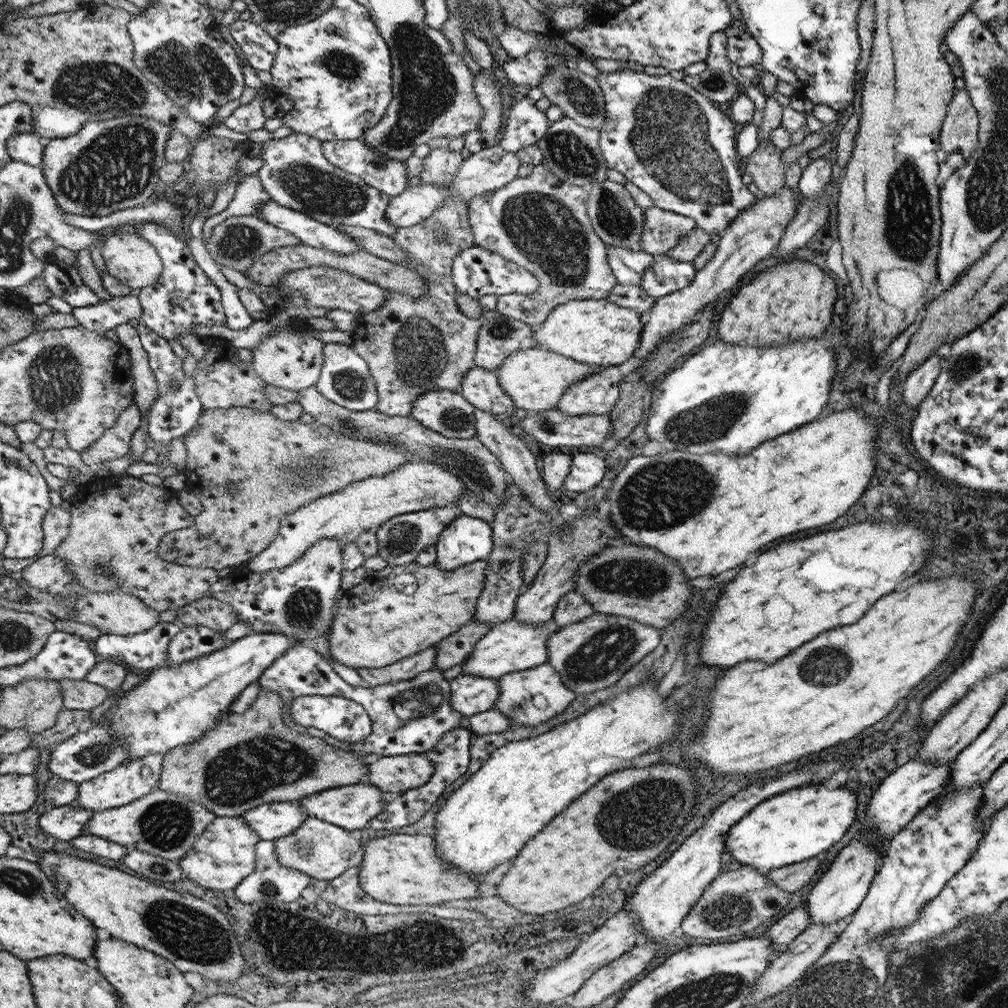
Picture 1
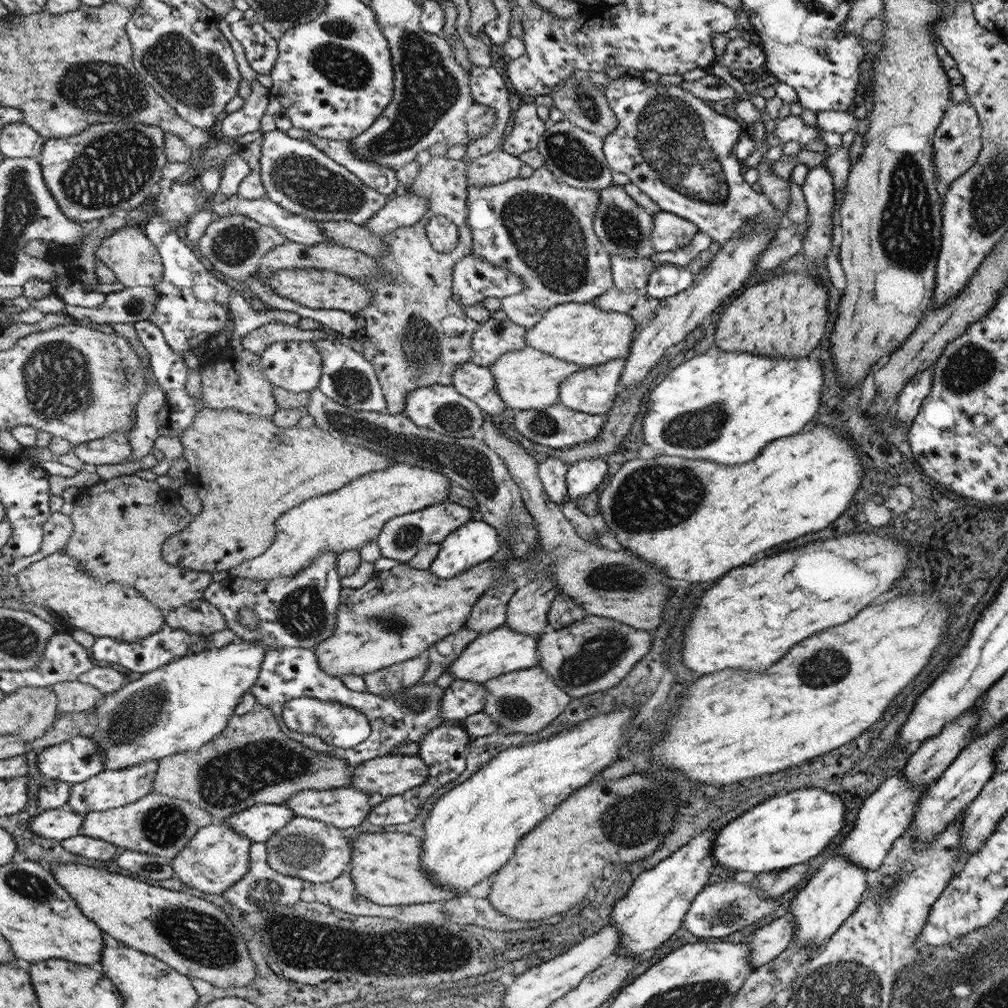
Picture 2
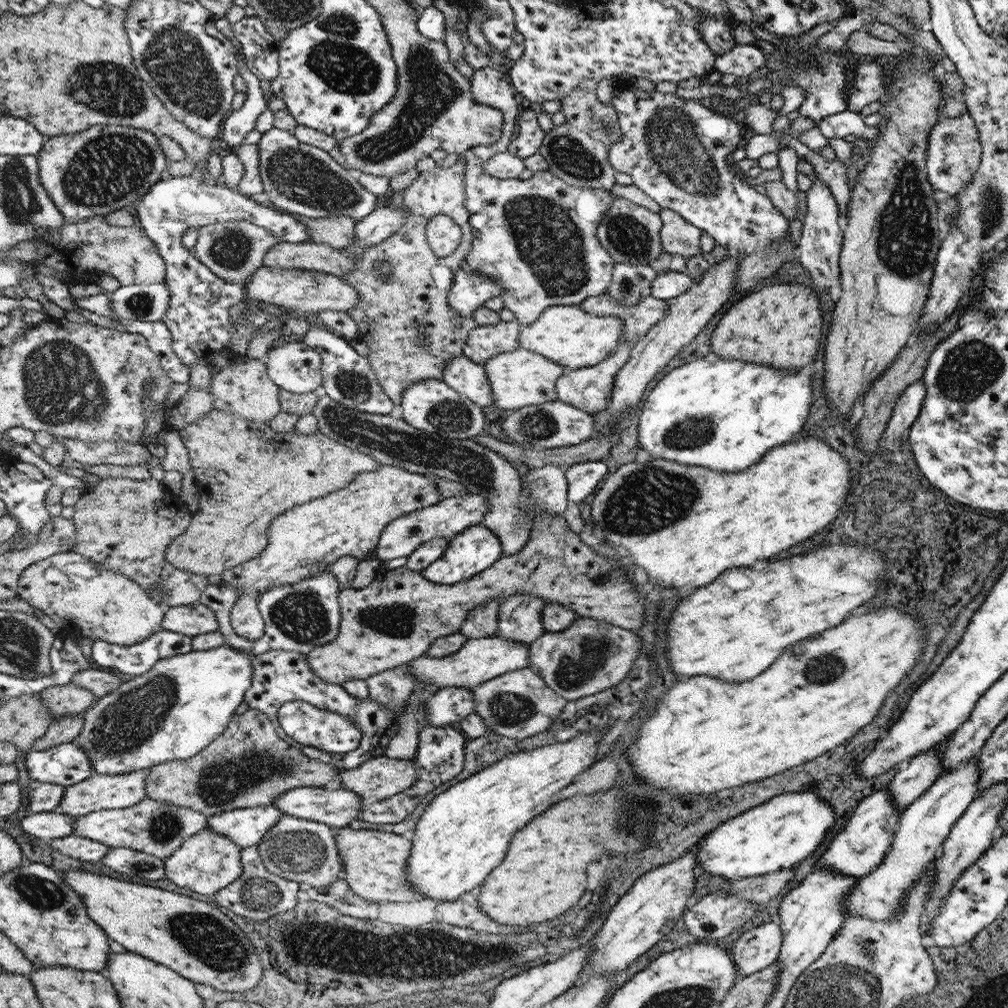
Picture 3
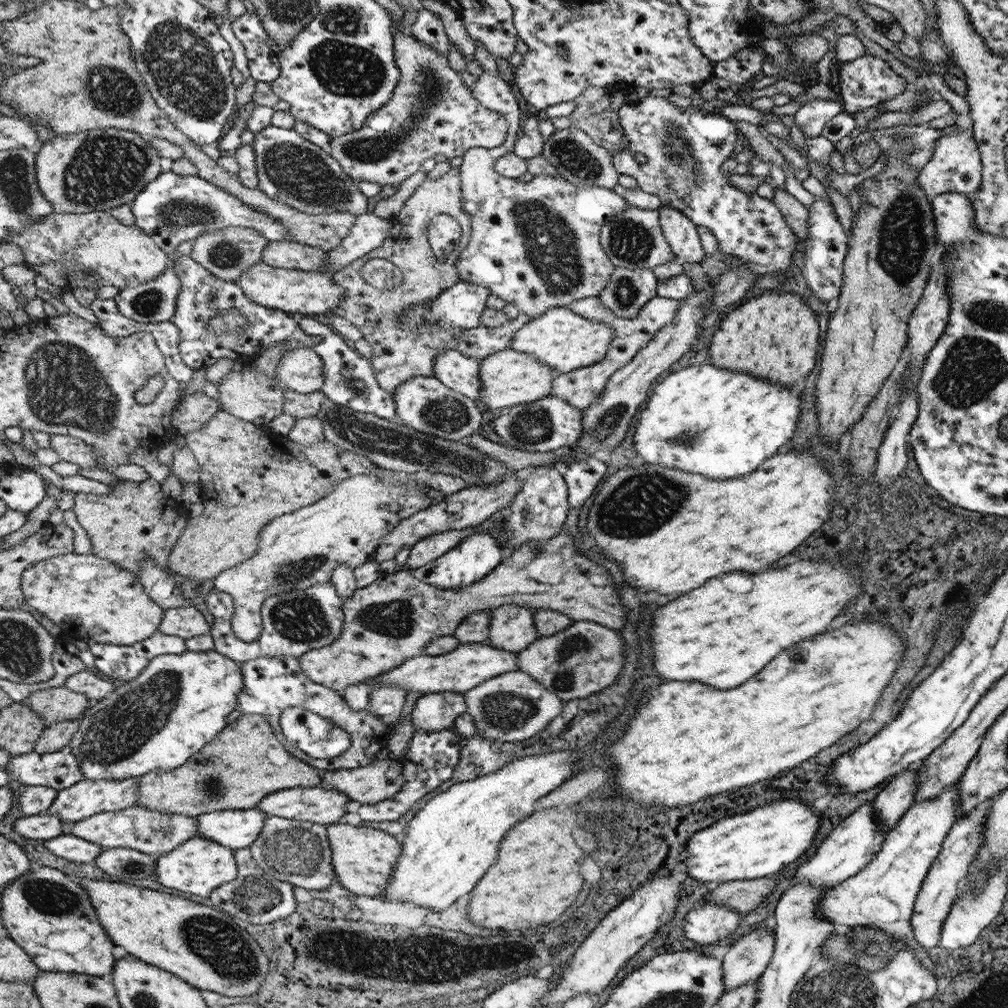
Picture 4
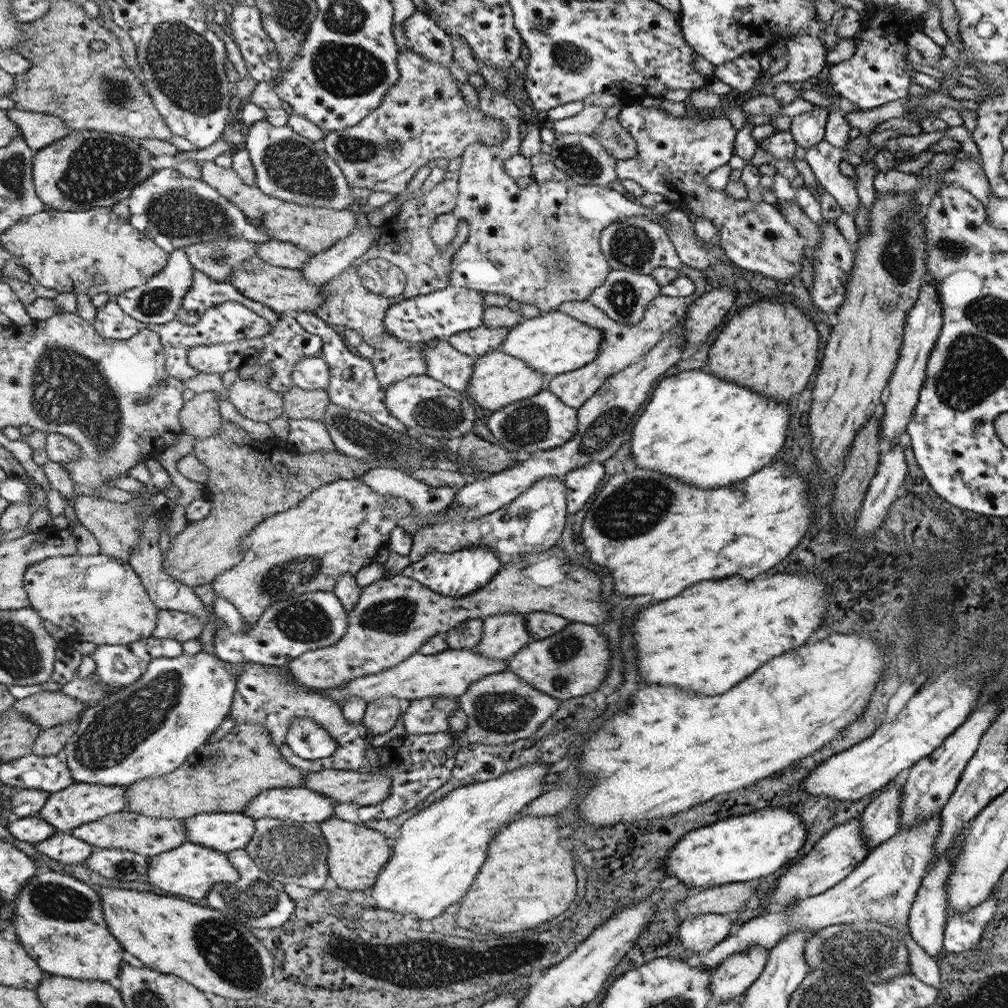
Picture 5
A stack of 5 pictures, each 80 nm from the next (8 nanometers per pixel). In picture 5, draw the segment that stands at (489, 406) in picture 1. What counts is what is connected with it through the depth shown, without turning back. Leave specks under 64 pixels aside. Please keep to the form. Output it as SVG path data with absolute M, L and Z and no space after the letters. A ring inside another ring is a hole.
M442 338L424 348L424 361L428 362L425 376L468 395L467 385L472 380L476 359L459 352L448 339Z

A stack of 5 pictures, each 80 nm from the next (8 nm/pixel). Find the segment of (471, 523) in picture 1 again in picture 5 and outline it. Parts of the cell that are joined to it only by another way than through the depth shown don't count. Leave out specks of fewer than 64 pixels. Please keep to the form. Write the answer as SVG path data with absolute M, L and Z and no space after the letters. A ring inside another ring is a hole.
M473 546L463 548L456 552L443 553L435 550L427 552L418 562L410 563L399 574L406 578L419 581L427 585L434 592L442 596L460 598L487 586L504 565L496 558L496 555L485 546Z

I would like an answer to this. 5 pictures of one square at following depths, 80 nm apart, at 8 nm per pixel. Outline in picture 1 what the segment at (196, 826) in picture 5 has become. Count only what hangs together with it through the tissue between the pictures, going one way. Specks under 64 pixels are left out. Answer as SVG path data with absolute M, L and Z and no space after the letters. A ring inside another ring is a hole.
M298 800L260 804L242 815L246 825L252 827L261 840L275 838L295 832L306 822L308 813Z

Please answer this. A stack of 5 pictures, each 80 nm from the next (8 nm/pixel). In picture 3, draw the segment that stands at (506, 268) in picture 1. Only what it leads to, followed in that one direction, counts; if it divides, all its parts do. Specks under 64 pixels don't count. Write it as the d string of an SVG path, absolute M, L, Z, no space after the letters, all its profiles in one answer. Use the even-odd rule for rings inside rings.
M467 263L459 267L455 275L454 286L447 296L448 304L467 318L487 304L487 300L502 294L503 288L493 280L474 272Z

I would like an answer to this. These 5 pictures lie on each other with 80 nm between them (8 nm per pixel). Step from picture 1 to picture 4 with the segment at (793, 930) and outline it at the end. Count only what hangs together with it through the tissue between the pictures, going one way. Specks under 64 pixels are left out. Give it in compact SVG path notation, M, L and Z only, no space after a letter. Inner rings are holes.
M751 931L729 945L723 959L724 992L744 986L766 970L774 952L774 932Z

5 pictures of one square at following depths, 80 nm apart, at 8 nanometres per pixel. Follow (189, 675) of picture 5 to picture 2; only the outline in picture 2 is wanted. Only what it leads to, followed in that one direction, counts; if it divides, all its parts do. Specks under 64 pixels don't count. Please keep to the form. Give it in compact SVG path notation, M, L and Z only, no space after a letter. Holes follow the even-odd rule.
M236 639L220 648L213 647L172 659L165 666L144 673L138 680L126 682L117 691L105 695L95 707L96 725L88 728L87 734L106 752L106 769L118 770L147 763L149 760L159 761L179 752L198 750L210 743L228 726L228 719L234 715L242 695L255 686L263 660L272 649L261 642Z

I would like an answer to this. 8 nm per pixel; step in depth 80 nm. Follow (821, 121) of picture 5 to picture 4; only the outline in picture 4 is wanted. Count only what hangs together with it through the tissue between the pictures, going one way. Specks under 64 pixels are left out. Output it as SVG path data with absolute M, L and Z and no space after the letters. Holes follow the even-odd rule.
M829 99L808 101L794 114L795 123L806 139L812 139L820 136L826 122L842 110L844 105Z

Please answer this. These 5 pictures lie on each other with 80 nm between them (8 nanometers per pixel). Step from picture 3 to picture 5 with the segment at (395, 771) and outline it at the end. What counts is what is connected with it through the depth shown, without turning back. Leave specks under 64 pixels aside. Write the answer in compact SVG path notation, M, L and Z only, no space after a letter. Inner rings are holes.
M385 768L379 772L336 771L333 769L307 773L304 787L329 796L333 802L353 802L370 806L384 800L391 791L391 778Z

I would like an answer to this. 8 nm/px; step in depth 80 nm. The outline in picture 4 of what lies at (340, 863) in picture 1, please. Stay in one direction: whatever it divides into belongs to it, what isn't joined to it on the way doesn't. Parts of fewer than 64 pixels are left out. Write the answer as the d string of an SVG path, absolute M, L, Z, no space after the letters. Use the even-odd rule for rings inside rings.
M270 817L264 824L260 836L248 850L255 863L269 875L296 887L326 890L334 880L334 853L326 825L314 821Z

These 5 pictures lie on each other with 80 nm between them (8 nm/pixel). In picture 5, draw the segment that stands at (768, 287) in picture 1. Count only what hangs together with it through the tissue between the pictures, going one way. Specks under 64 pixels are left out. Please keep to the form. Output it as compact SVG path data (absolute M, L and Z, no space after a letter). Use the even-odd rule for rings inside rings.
M781 297L746 306L718 334L708 352L708 372L780 403L802 392L818 366L818 332L808 315Z

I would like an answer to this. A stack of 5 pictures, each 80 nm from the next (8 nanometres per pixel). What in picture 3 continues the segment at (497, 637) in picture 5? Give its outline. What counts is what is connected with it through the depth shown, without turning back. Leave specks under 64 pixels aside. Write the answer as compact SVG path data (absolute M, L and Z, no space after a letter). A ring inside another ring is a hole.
M515 594L508 596L499 606L500 622L497 636L502 636L504 640L515 640L515 642L525 642L530 644L535 642L539 636L544 634L543 628L543 608L547 603L543 598L537 598L531 594Z

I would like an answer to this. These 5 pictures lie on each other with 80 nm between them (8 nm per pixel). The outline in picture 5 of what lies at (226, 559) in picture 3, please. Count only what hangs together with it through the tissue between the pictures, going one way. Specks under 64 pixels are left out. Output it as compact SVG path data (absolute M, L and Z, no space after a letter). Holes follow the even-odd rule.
M223 420L221 431L208 438L197 437L193 453L204 463L209 470L209 477L205 482L206 493L204 497L214 502L210 514L200 521L194 521L176 537L171 540L170 548L166 551L163 560L164 572L182 584L190 587L200 586L214 582L218 575L235 567L243 557L243 538L259 522L279 512L295 507L300 501L307 498L310 493L317 491L326 484L340 480L359 479L362 475L372 470L363 459L350 457L339 451L317 450L312 454L303 454L295 450L293 441L284 441L275 436L266 439L266 450L254 448L254 440L244 429L234 427Z

